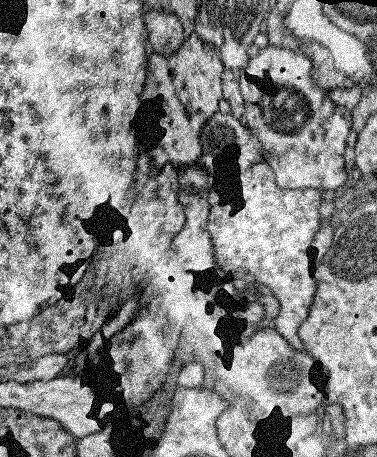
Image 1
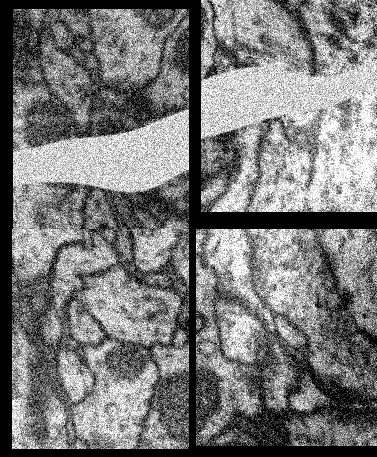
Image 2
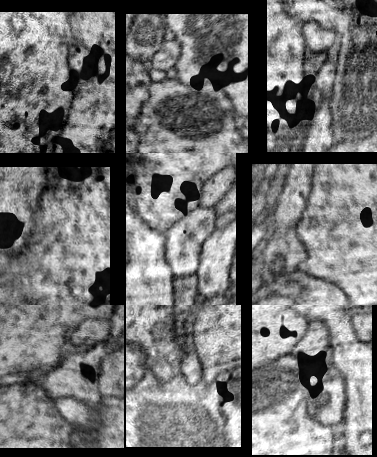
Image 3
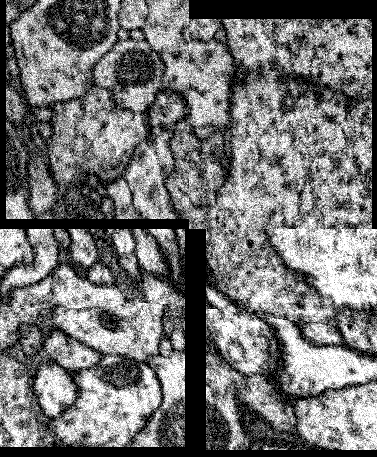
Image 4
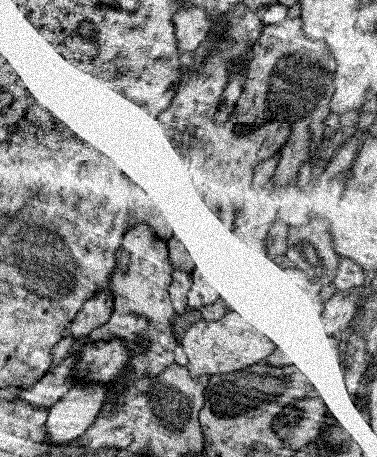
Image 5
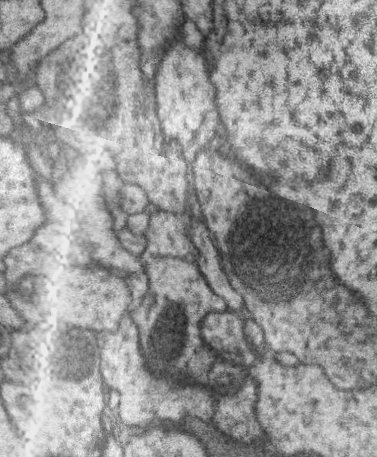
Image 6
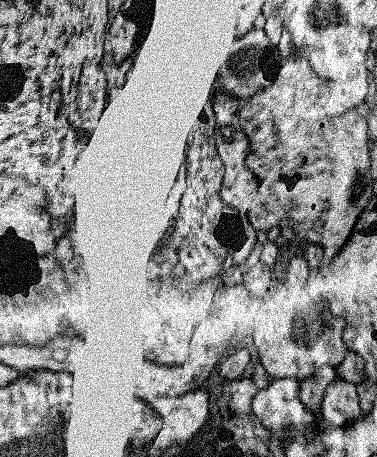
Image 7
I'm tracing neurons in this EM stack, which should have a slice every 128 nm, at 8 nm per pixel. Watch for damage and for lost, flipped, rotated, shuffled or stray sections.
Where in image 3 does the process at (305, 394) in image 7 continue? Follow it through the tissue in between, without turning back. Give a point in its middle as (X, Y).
(310, 348)

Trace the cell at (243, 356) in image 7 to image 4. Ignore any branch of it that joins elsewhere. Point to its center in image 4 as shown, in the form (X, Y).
(178, 340)

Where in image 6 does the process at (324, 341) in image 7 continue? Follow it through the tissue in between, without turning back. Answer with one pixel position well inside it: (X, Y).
(87, 296)

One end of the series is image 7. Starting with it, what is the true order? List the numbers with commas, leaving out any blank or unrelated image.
7, 1, 4, 2, 3, 5, 6

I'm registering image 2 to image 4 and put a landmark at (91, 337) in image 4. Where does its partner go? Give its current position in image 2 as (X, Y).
(105, 321)

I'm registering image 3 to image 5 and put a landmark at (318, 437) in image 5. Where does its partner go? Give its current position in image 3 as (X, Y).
(348, 422)

